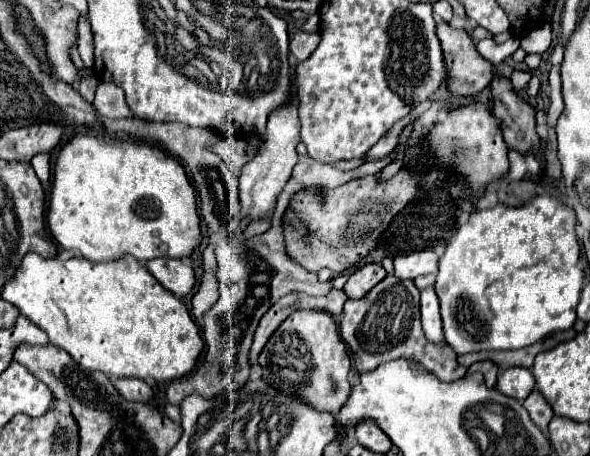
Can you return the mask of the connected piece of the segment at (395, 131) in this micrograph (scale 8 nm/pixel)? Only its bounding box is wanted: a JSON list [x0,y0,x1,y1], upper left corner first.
[368,113,416,161]

